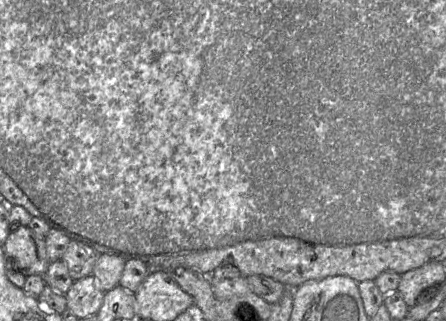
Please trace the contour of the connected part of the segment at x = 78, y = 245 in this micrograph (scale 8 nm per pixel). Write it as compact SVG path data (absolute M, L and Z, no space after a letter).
M79 239L71 240L60 259L67 267L73 280L92 274L100 254L96 248Z

